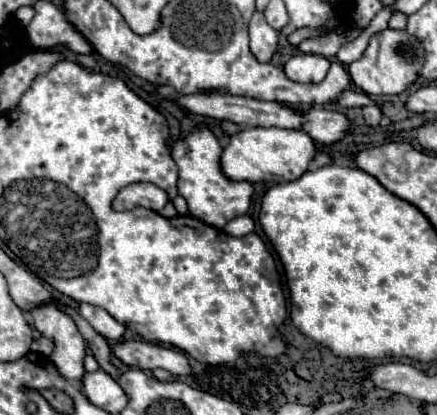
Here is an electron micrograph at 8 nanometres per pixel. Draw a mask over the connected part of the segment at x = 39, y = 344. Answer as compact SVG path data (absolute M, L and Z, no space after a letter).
M40 337L32 343L32 351L34 353L40 353L40 355L50 355L54 349L54 343L48 339L48 337Z

